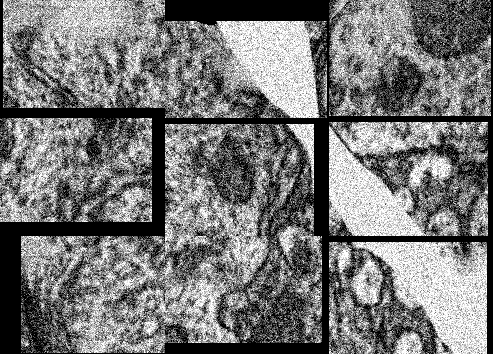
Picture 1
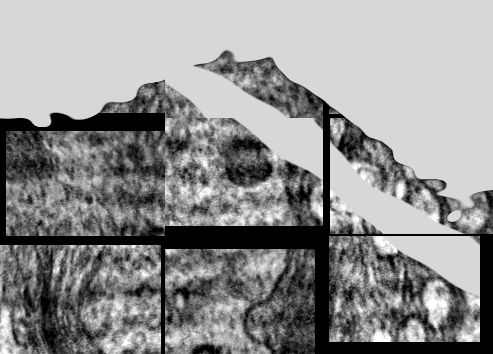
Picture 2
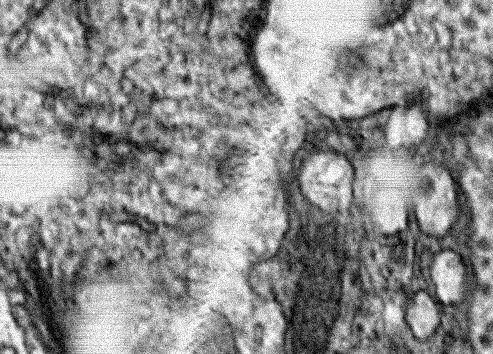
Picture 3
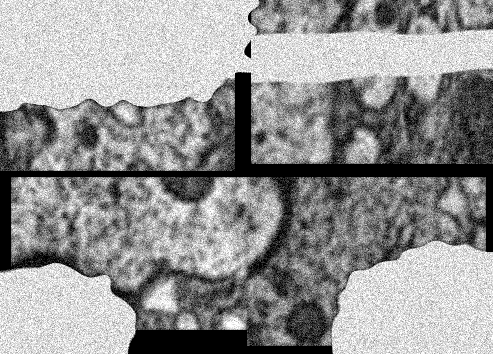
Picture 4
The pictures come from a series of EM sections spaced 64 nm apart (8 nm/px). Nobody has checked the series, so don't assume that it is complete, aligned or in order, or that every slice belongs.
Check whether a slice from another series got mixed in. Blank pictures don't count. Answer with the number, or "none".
none

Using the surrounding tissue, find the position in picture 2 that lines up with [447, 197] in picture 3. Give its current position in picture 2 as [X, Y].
[481, 201]

